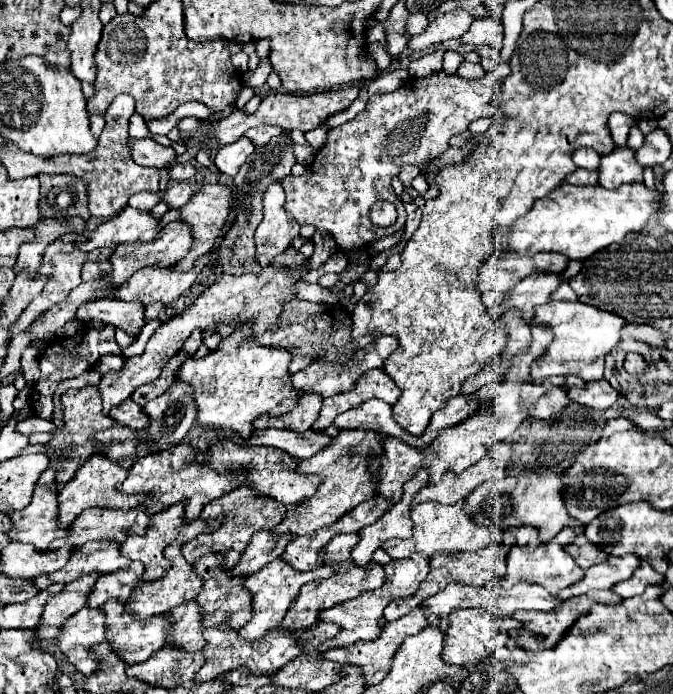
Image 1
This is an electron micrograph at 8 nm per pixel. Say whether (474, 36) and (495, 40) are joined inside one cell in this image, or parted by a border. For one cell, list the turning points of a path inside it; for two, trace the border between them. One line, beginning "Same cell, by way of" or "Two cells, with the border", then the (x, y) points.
Same cell, by way of (485, 35)

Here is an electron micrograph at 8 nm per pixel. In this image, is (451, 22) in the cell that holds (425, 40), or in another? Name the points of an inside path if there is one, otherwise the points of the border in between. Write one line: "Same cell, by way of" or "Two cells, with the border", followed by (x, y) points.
Same cell, by way of (438, 32)

